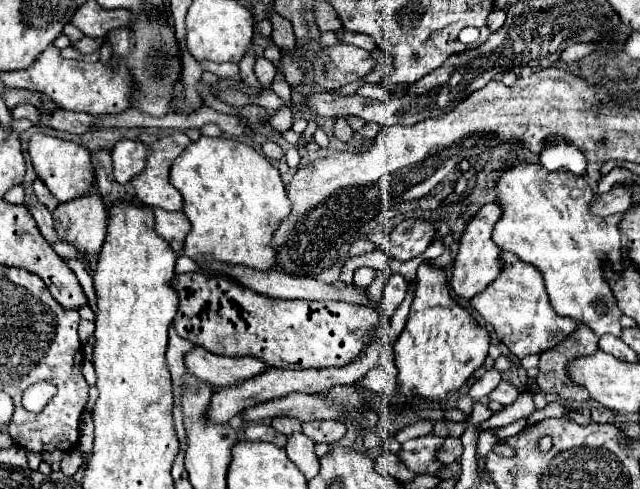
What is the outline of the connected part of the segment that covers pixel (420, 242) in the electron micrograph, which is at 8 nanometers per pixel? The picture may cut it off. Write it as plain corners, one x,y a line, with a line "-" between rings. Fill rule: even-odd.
405,219
391,233
389,255
405,262
421,255
435,237
435,225
421,219

